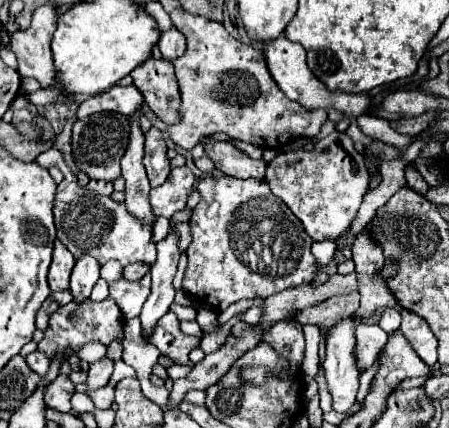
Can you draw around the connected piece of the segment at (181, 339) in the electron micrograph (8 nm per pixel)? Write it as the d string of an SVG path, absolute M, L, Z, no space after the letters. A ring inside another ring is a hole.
M169 310L157 323L151 343L157 345L163 355L169 355L176 364L193 367L194 364L188 358L189 346L195 346L200 341L179 331L179 323L176 314Z

